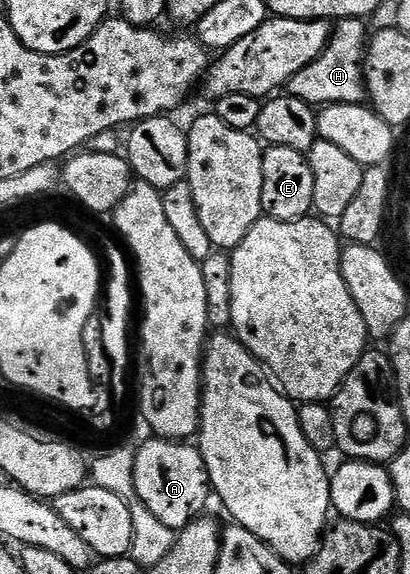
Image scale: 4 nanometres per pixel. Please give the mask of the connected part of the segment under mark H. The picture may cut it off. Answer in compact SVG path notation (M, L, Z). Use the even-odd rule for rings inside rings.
M342 18L330 33L329 43L323 53L303 72L295 72L287 87L290 98L298 98L314 108L324 108L335 104L362 105L366 101L365 56L371 30L368 30L364 18Z

